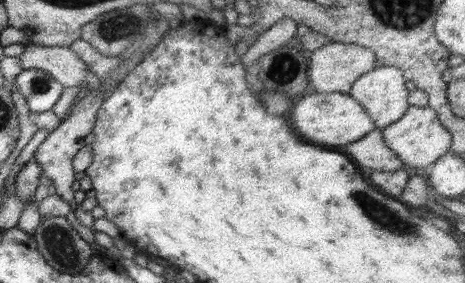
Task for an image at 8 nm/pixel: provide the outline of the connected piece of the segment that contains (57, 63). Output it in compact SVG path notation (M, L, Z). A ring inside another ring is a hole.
M29 43L20 53L20 67L23 70L35 69L48 74L64 88L78 86L85 81L88 65L84 64L68 47L40 46Z

